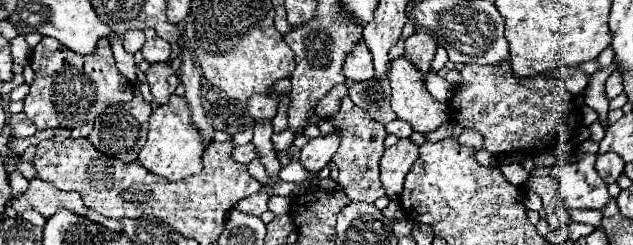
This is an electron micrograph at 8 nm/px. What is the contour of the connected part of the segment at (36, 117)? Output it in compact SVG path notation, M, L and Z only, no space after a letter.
M42 38L38 46L34 48L30 66L34 70L34 82L30 86L30 94L24 98L24 114L36 124L38 130L46 130L46 128L70 128L72 130L72 128L78 128L94 120L110 104L132 100L134 88L128 82L128 78L122 76L120 70L116 68L108 38L102 38L98 42L98 48L90 56L82 56L82 54L72 52L70 48L64 48L64 44L60 44L56 38Z

